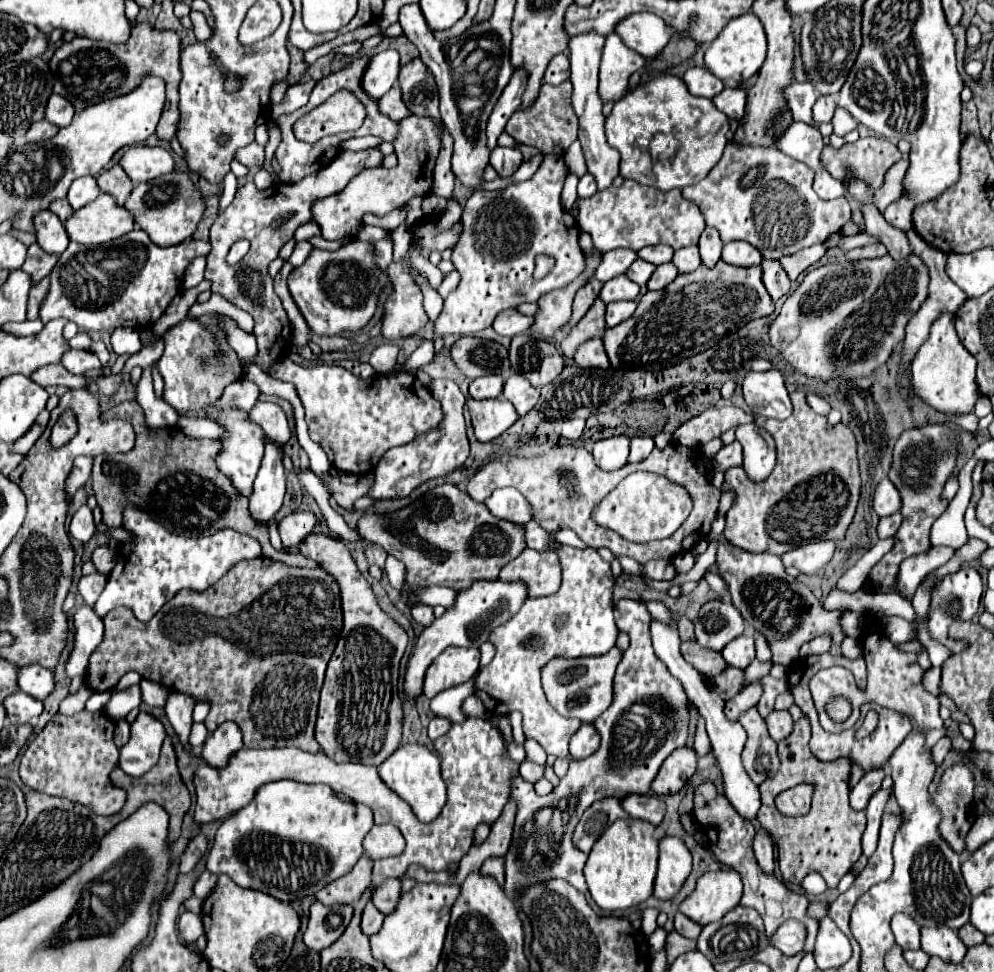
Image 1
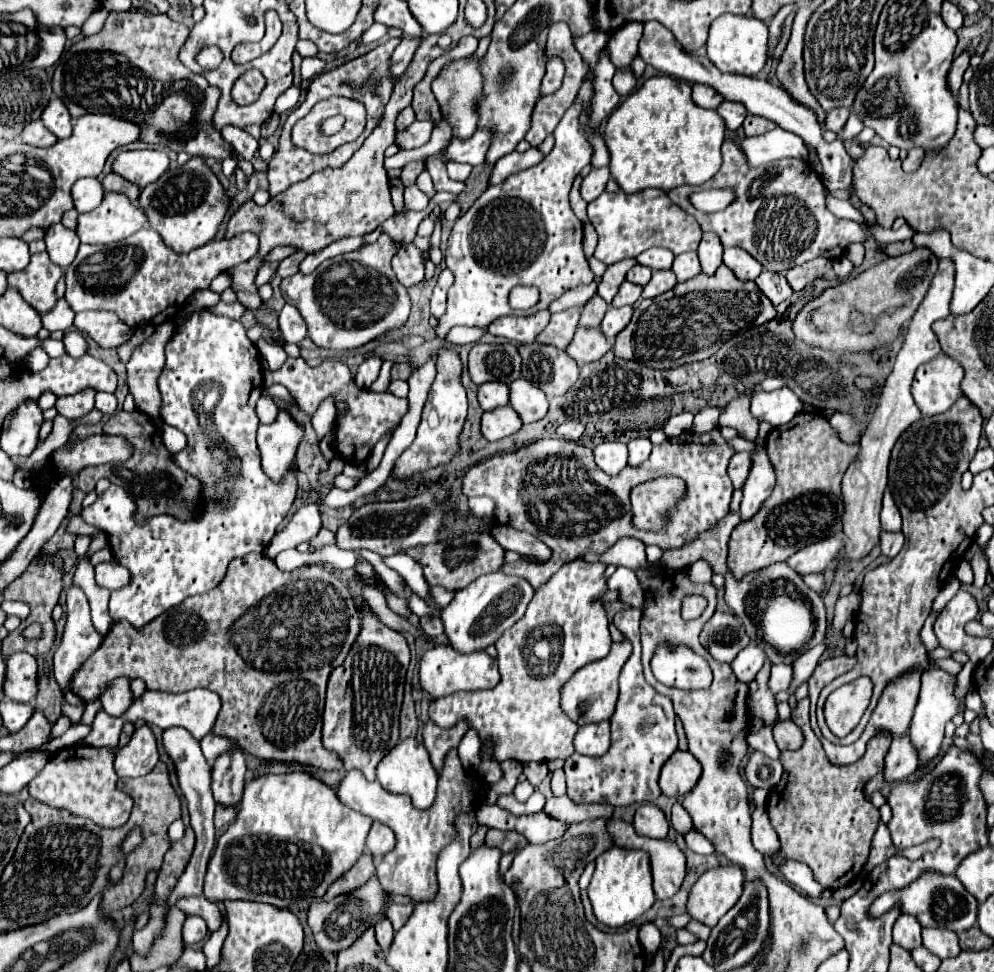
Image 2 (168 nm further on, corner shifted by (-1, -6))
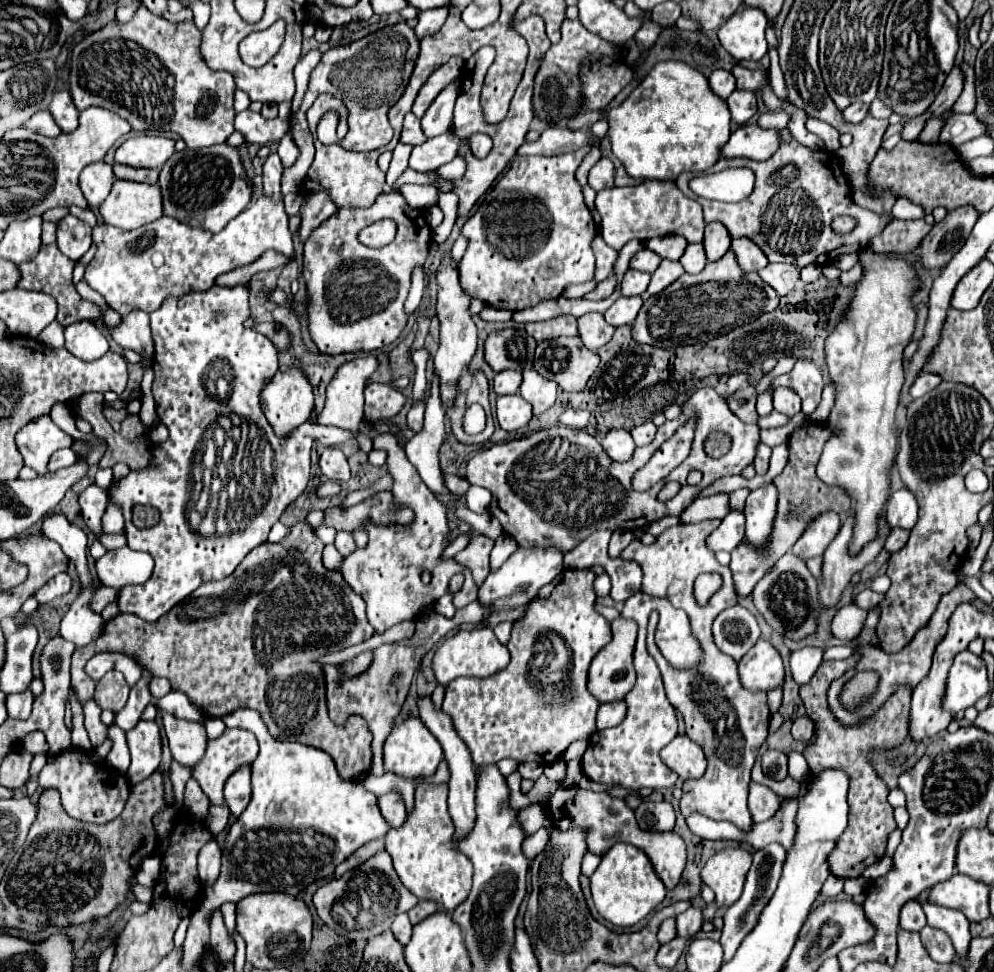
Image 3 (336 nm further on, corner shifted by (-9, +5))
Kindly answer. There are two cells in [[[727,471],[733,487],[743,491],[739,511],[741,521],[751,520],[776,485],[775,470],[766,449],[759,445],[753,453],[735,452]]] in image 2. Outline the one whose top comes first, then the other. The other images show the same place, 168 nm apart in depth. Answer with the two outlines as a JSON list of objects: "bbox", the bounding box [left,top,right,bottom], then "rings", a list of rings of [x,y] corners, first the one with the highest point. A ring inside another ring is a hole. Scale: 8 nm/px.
[{"bbox":[739,445,776,521],"rings":[[[760,445],[752,453],[752,464],[743,484],[743,497],[739,516],[741,521],[748,521],[756,515],[763,502],[768,499],[776,485],[775,470],[768,459],[766,449]]]},{"bbox":[727,451,752,489],"rings":[[[737,451],[734,456],[731,456],[727,471],[735,489],[742,489],[743,484],[746,482],[747,476],[749,476],[751,464],[752,453]]]}]

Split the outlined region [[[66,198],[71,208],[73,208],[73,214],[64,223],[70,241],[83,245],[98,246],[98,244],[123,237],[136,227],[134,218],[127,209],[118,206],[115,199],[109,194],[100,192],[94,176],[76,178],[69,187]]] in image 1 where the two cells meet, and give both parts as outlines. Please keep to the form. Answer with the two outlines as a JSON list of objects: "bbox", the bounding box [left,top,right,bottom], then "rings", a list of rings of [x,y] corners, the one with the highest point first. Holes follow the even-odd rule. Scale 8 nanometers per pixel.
[{"bbox":[66,176,101,211],"rings":[[[82,176],[72,182],[66,198],[74,211],[90,204],[90,202],[97,199],[101,193],[99,186],[96,184],[96,177]]]},{"bbox":[64,193,136,246],"rings":[[[101,193],[90,204],[74,210],[64,227],[70,241],[98,246],[123,237],[136,225],[127,209],[118,206],[109,194]]]}]

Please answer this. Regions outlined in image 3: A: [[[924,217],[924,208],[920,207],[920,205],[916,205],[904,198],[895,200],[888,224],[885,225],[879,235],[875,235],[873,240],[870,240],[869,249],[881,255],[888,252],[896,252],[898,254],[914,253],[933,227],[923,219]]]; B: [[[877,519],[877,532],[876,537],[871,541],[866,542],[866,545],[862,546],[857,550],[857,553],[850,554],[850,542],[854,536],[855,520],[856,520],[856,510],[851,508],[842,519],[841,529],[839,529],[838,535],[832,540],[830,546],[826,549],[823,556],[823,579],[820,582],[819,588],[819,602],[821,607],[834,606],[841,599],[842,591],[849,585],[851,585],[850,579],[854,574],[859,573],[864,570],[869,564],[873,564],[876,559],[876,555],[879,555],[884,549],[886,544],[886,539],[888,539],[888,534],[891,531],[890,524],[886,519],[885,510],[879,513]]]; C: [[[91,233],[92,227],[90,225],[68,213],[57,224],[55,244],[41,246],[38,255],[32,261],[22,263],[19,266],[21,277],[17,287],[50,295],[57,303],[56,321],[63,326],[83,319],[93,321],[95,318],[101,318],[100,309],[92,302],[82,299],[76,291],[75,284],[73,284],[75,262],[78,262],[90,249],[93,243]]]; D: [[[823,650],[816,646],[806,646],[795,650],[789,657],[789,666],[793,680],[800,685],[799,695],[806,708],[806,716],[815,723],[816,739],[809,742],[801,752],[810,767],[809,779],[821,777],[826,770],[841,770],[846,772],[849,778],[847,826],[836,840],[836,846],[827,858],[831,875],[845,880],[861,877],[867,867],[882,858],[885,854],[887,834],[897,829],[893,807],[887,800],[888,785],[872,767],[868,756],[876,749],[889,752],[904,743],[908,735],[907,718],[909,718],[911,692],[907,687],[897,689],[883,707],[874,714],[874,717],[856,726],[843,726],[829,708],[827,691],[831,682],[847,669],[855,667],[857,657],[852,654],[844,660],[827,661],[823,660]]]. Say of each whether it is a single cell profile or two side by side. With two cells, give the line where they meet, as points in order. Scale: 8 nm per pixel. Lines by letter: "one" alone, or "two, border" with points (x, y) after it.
A: two, border (890, 217), (899, 219), (922, 218)
B: one
C: two, border (56, 243), (57, 248), (74, 262)
D: two, border (823, 660), (809, 681), (800, 686)

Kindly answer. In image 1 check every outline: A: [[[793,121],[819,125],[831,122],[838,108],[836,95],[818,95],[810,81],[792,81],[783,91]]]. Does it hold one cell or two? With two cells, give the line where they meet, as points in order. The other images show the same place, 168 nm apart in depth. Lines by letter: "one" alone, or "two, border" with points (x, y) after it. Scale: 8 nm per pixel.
A: two, border (818, 95), (811, 109), (811, 117), (815, 124)

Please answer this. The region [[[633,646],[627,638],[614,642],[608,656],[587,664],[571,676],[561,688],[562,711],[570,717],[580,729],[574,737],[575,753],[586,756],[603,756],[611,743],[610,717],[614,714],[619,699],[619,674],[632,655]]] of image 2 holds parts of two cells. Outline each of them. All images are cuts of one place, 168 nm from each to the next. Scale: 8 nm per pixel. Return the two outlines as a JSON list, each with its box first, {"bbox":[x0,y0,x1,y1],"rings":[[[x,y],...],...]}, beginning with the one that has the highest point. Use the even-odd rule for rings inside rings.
[{"bbox":[561,637,632,726],"rings":[[[625,637],[622,641],[614,642],[608,656],[579,668],[570,680],[563,684],[561,688],[562,711],[573,722],[584,726],[584,724],[610,721],[619,699],[619,674],[624,663],[628,661],[628,657],[632,655],[632,649],[630,640]]]},{"bbox":[574,722,611,756],"rings":[[[611,722],[584,724],[574,737],[575,753],[586,756],[603,756],[611,743]]]}]

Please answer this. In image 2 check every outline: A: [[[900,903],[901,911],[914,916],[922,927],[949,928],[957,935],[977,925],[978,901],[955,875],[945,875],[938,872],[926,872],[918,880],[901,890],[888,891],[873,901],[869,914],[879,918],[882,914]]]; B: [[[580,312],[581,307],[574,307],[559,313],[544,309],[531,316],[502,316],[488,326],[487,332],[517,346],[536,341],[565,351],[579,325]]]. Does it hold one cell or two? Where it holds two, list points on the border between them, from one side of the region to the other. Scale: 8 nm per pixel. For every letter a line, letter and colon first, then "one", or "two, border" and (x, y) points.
A: one
B: two, border (551, 313), (549, 321), (535, 337), (535, 340)

